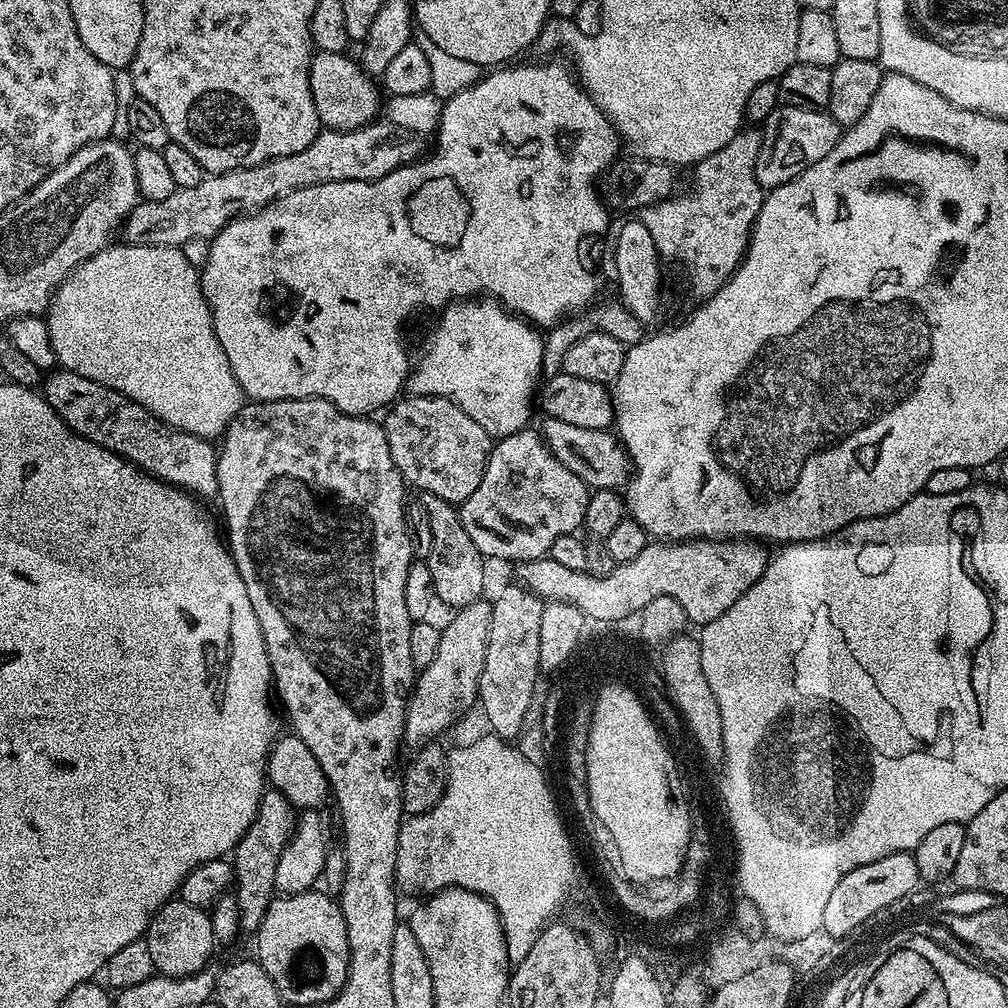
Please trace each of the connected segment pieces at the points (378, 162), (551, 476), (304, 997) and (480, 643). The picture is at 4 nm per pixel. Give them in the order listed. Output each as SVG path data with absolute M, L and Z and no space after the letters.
M389 122L380 123L365 124L363 128L356 128L353 132L322 130L314 138L314 142L310 142L306 150L298 150L298 154L267 160L258 166L205 175L204 180L198 182L198 186L177 188L174 194L170 194L170 198L162 198L162 202L141 199L122 225L123 239L129 244L153 244L167 248L180 248L191 240L211 241L212 237L218 235L236 217L254 212L257 208L264 208L279 196L285 196L299 188L314 186L322 182L377 180L394 170L406 167L407 164L415 164L425 155L426 148L424 149L423 144L425 141L415 132L399 128L396 124Z
M535 427L499 437L488 455L478 490L459 505L460 521L481 556L496 560L542 560L556 538L573 534L583 525L590 490L544 445Z
M324 890L311 892L293 892L280 894L273 899L266 918L262 918L259 928L254 933L256 939L255 959L264 967L266 974L278 986L281 997L292 1004L308 1004L314 1006L318 1002L326 1002L337 996L344 988L348 977L350 962L350 942L348 927L342 918L339 903Z
M481 598L470 602L470 606L457 608L451 613L448 625L440 628L438 651L434 654L434 662L426 666L415 677L414 687L408 697L408 708L404 711L404 740L412 746L427 744L440 738L440 735L467 710L477 703L482 678L482 662L486 662L486 646L490 634L491 603Z

